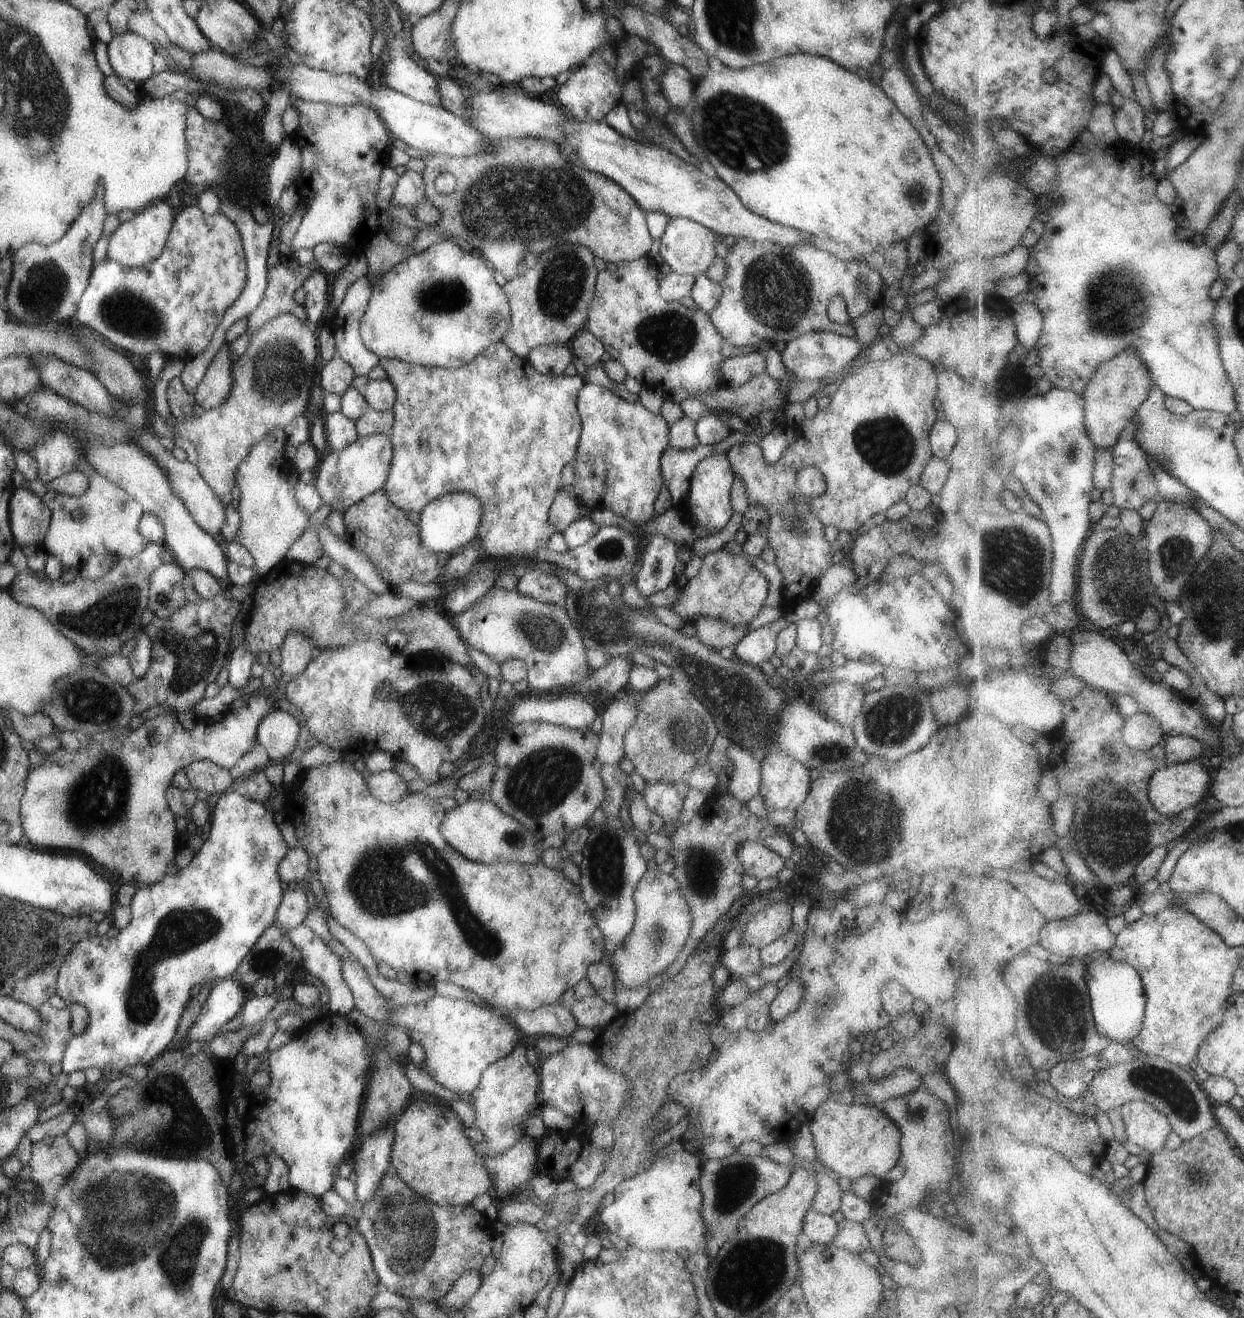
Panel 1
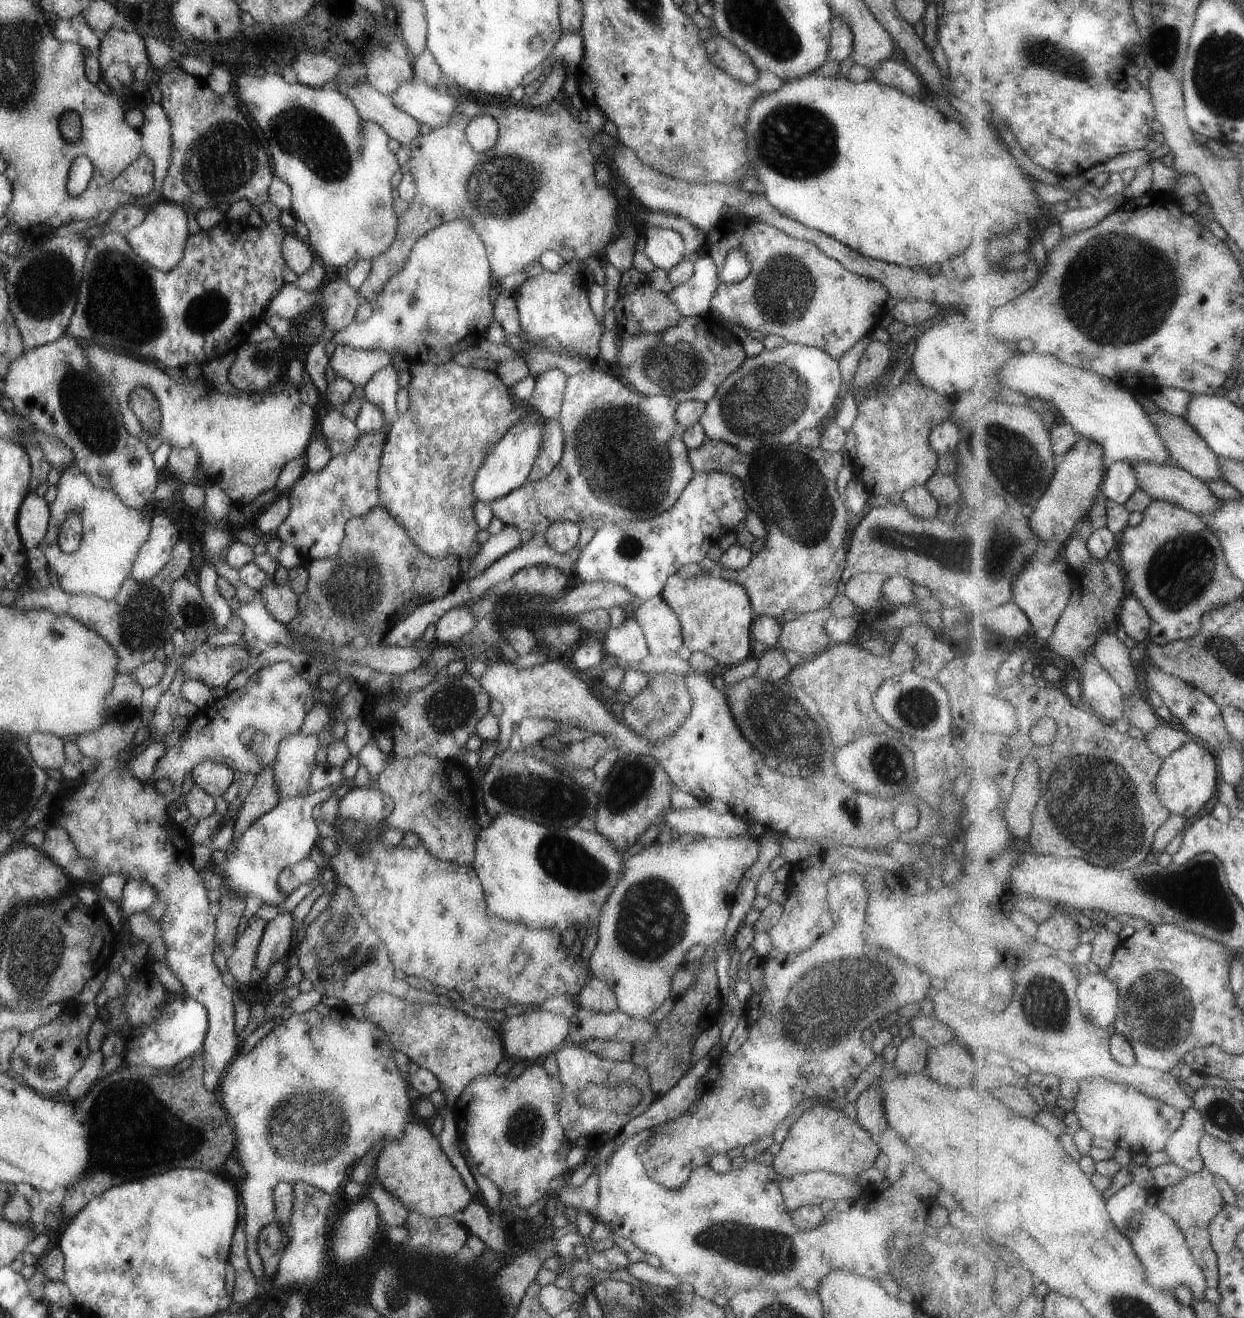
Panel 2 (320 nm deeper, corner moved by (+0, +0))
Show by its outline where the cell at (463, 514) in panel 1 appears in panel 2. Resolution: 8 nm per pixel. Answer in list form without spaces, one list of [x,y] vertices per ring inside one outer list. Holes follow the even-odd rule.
[[[533,409],[522,421],[509,427],[496,442],[488,456],[484,456],[476,475],[472,480],[472,499],[479,503],[489,503],[517,488],[526,479],[533,461],[541,448],[542,432],[545,417],[537,409]]]

